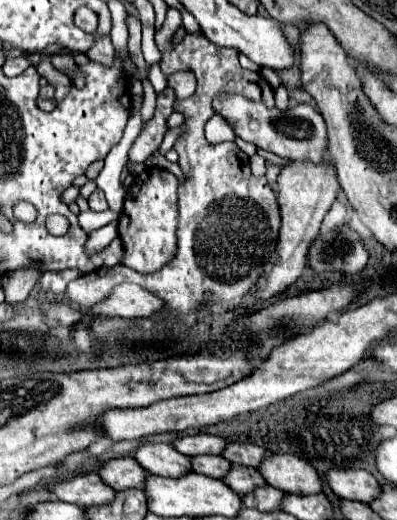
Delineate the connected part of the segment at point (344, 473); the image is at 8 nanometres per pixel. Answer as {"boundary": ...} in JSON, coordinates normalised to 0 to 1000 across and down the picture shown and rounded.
{"boundary":[[[829,902],[819,921],[834,944],[859,960],[935,967],[960,944],[950,921],[919,902]]]}

